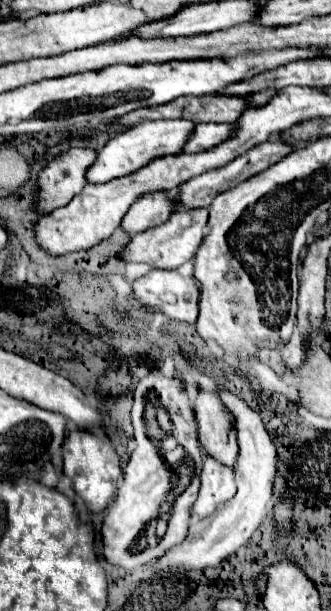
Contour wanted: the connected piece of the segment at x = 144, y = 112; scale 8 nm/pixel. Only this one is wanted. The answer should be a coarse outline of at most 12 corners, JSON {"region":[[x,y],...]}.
{"region":[[183,96],[163,106],[135,110],[121,118],[185,118],[233,122],[247,110],[247,96]]}

